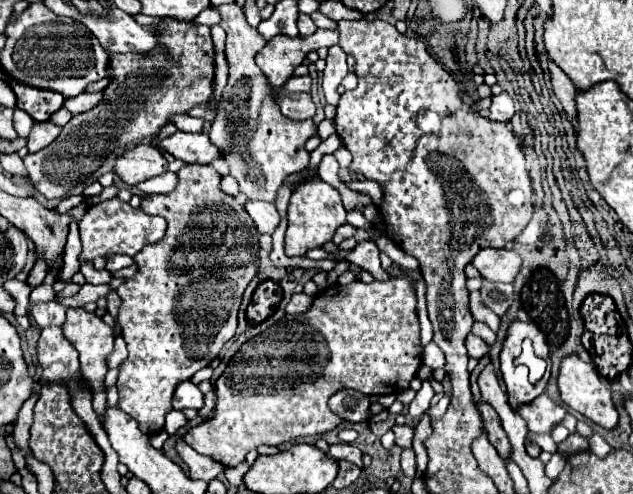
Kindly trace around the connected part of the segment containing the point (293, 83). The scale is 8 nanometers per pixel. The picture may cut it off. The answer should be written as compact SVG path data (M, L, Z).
M292 76L286 84L284 84L284 92L294 94L294 92L310 92L310 76Z

